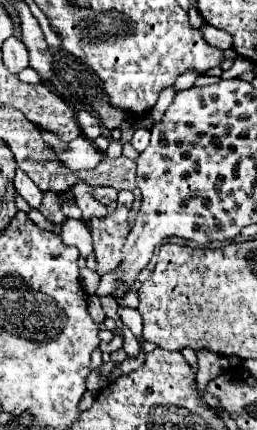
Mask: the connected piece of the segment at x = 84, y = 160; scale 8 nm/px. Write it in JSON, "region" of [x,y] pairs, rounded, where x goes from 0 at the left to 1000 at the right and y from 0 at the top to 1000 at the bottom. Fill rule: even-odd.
{"region":[[[171,305],[163,314],[171,314],[171,328],[226,351],[233,374],[241,374],[257,388],[288,393],[288,398],[366,393],[366,388],[412,365],[412,356],[381,351],[381,347],[366,342],[366,333],[342,328],[335,319],[304,319],[304,323],[272,328],[272,333],[249,333],[249,328],[233,328],[226,319],[210,319],[210,314],[187,309],[187,305]]]}

